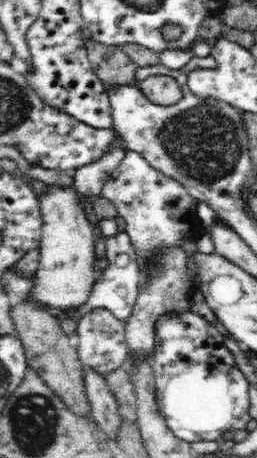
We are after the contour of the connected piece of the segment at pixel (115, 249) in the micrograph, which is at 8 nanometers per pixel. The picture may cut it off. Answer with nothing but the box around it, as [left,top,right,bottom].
[68,231,142,324]

